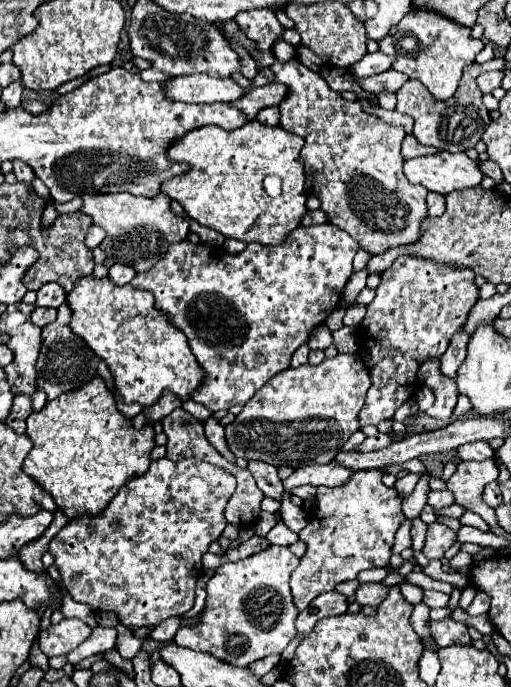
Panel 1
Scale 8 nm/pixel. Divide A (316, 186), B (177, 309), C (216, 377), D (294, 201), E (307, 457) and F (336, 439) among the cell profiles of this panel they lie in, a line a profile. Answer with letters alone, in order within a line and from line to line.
A
B C
D
E F

